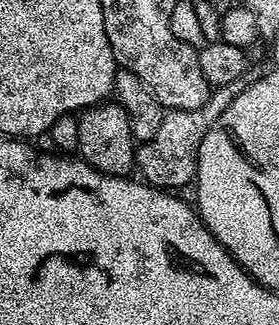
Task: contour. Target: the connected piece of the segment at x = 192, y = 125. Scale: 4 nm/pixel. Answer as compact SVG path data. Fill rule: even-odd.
M257 66L250 67L244 76L235 78L235 82L214 87L203 106L195 110L166 111L163 122L159 122L159 130L155 130L155 136L136 149L135 168L138 173L141 171L140 179L162 190L181 190L177 188L184 184L192 185L197 175L199 146L207 130L211 130L219 114L223 114L223 110L227 110L227 106L231 106L231 102L235 102L235 98L239 98L239 94L243 94L243 90L247 90L247 86L254 84L262 74L262 69L257 69Z

